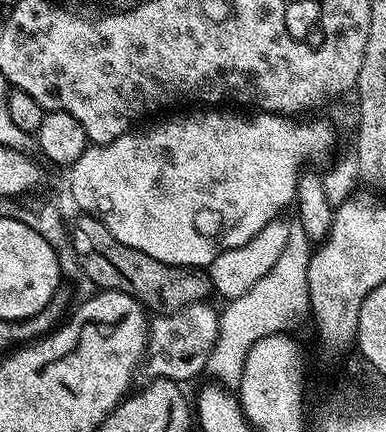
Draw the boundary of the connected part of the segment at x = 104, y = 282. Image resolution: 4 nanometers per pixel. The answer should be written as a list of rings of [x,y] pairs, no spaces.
[[[81,214],[76,224],[71,224],[72,248],[80,262],[84,275],[94,281],[97,288],[106,291],[121,291],[132,295],[152,313],[177,311],[191,303],[203,303],[213,294],[212,283],[203,270],[190,267],[175,267],[162,261],[154,261],[142,249],[130,249],[122,245],[102,221],[93,215]]]

